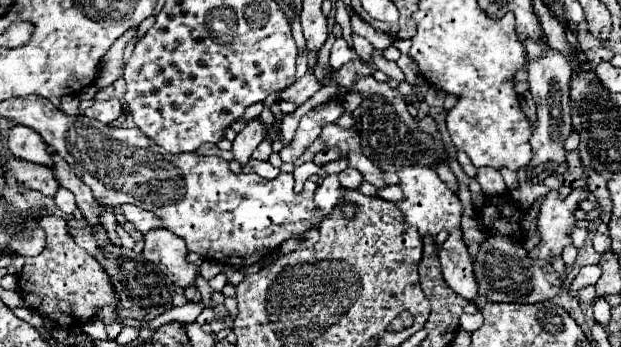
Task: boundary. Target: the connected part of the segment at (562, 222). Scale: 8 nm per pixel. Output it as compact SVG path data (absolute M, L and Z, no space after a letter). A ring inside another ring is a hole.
M586 188L573 189L566 200L558 200L556 192L550 192L540 206L538 230L542 234L540 244L528 254L530 258L540 258L552 262L554 256L562 254L562 248L572 244L568 238L568 230L574 228L574 210L578 202L588 197L590 192Z

